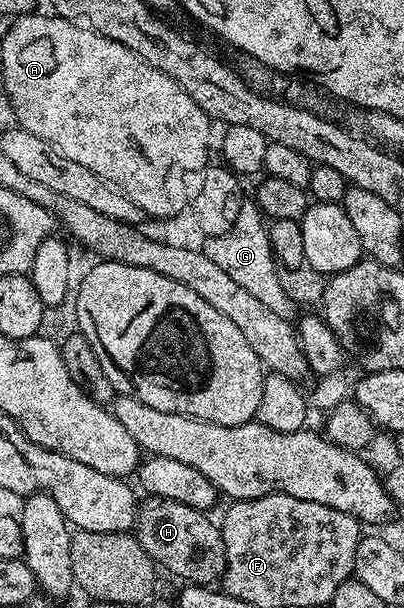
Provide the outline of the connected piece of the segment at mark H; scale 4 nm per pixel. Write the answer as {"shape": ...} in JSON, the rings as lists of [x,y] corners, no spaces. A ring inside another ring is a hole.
{"shape":[[[149,497],[144,501],[138,506],[134,537],[142,544],[142,548],[153,563],[161,571],[169,570],[174,577],[185,578],[183,581],[193,586],[212,586],[219,583],[224,577],[224,568],[228,564],[219,525],[215,521],[212,523],[205,511],[195,510],[186,504],[178,504],[169,498]]]}

